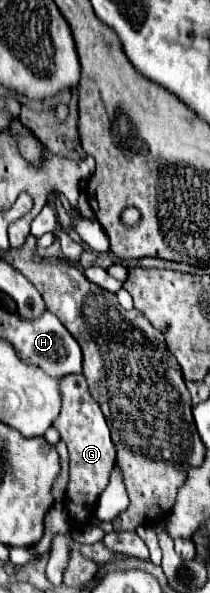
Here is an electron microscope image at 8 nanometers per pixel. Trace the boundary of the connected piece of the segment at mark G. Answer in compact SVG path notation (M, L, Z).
M71 374L69 378L61 378L61 394L63 408L53 426L59 430L61 440L69 448L71 470L69 470L69 488L65 494L65 504L71 516L73 528L83 528L93 514L95 502L99 494L107 488L111 470L115 466L115 448L109 436L109 426L103 418L99 404L91 398L87 390L87 382L83 374Z

